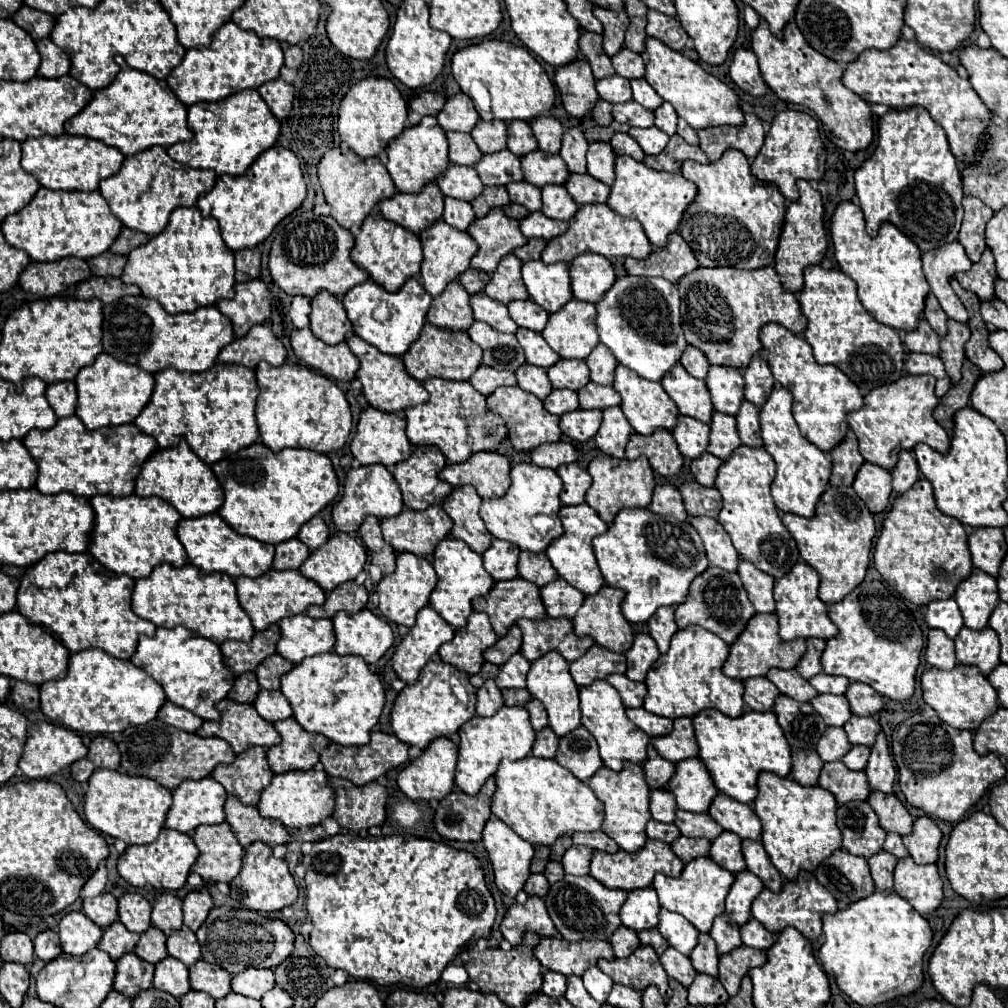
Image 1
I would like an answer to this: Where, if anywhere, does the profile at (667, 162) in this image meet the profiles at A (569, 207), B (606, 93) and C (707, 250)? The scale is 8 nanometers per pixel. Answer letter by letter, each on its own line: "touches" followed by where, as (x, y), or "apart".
A: apart
B: apart
C: touches (692, 160)

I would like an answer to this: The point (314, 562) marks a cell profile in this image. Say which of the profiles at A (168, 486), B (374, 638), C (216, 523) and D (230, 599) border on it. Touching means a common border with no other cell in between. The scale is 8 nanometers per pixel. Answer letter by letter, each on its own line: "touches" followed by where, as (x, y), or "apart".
A: apart
B: apart
C: apart
D: apart

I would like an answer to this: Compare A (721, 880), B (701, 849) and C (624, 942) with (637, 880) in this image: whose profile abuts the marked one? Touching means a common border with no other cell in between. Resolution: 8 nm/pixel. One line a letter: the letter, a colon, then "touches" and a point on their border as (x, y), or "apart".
A: touches (666, 875)
B: touches (677, 856)
C: apart

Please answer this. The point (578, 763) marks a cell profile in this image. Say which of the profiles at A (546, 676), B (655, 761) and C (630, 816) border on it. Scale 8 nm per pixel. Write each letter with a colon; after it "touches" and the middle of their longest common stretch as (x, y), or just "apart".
A: touches (570, 731)
B: apart
C: touches (594, 773)

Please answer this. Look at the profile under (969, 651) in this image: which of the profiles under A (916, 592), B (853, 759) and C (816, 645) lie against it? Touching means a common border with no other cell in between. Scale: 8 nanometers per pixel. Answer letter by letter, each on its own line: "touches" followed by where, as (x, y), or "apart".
A: apart
B: apart
C: apart

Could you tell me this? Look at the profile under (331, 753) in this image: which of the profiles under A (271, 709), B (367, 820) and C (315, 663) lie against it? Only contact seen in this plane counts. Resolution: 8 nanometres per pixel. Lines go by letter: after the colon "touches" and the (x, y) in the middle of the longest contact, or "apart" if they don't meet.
A: apart
B: touches (352, 782)
C: touches (355, 745)

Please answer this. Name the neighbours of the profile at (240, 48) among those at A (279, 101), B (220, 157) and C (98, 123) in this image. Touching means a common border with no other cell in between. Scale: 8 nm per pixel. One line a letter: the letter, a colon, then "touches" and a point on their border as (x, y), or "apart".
A: touches (266, 82)
B: touches (223, 98)
C: touches (175, 94)

